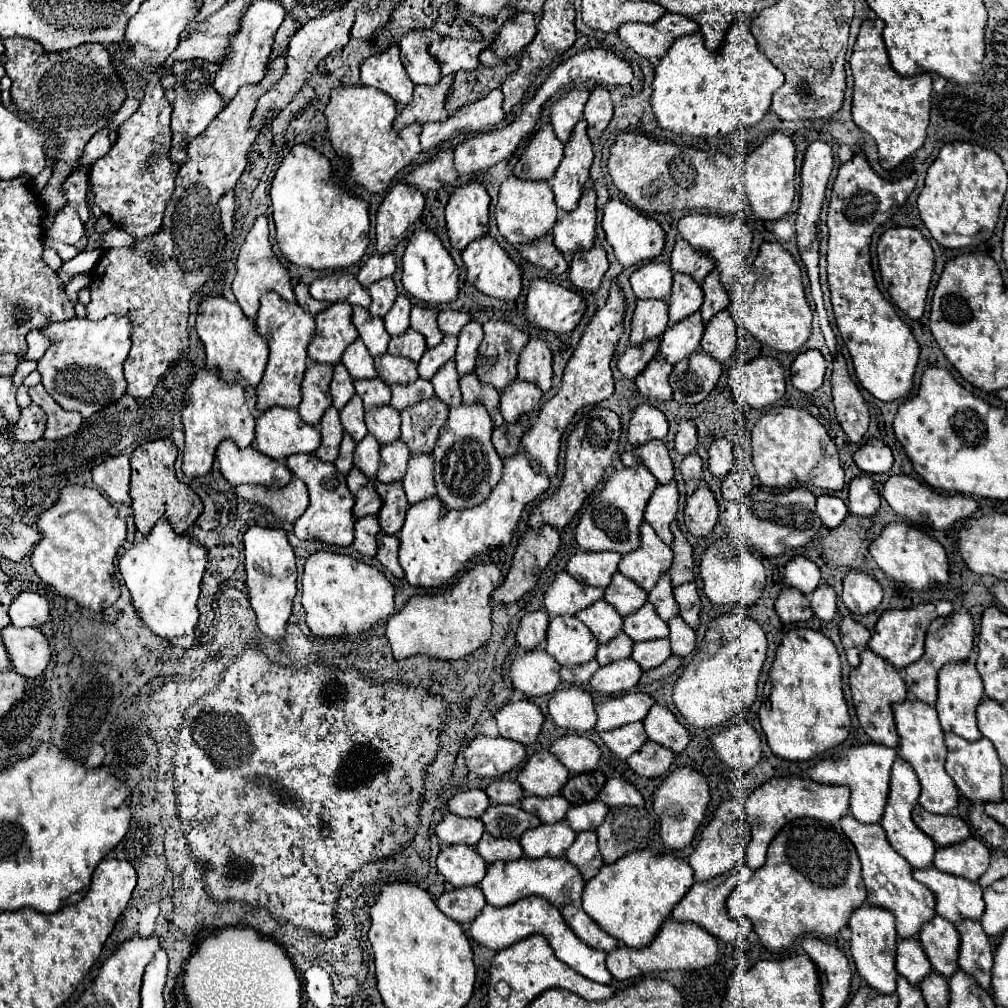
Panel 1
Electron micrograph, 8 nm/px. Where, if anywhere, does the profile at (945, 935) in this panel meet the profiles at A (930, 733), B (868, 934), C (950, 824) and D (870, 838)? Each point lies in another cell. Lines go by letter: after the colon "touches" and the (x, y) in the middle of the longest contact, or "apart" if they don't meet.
A: apart
B: apart
C: apart
D: touches (924, 924)

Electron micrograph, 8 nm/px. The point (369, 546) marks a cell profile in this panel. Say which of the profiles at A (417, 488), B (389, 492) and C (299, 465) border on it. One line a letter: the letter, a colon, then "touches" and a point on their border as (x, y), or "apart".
A: apart
B: touches (378, 521)
C: touches (354, 530)

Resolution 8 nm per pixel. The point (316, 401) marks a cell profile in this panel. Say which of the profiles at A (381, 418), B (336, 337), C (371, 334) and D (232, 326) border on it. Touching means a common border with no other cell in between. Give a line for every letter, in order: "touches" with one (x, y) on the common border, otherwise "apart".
A: apart
B: touches (321, 362)
C: apart
D: apart

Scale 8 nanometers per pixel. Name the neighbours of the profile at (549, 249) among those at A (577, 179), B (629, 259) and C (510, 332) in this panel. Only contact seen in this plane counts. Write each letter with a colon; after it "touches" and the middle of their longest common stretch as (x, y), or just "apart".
A: apart
B: apart
C: apart

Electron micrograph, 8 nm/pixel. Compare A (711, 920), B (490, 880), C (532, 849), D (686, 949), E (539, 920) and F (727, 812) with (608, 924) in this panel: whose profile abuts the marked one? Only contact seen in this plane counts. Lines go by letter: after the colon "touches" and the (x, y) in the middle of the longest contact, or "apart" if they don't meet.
A: touches (681, 899)
B: touches (582, 892)
C: apart
D: touches (646, 944)
E: apart
F: touches (692, 869)

